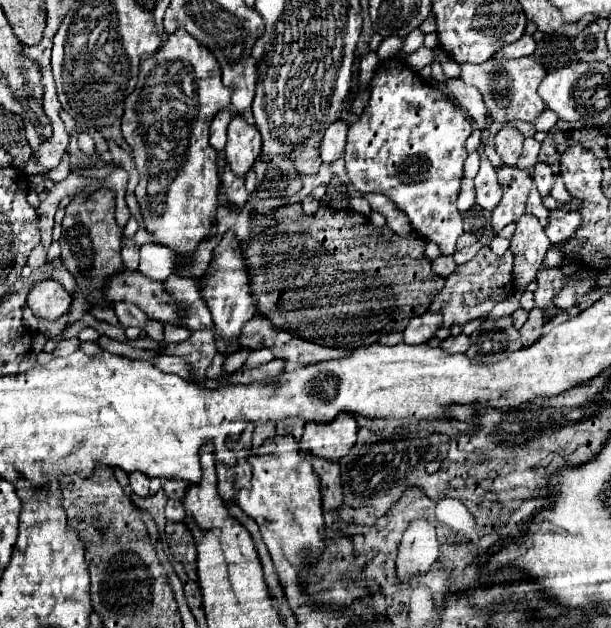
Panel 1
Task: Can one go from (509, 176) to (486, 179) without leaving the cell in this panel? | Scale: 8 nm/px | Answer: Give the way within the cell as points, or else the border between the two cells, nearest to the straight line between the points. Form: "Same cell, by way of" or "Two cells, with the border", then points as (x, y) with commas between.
Two cells, with the border (492, 213), (499, 206), (499, 203), (501, 202), (503, 196), (502, 187), (500, 186), (499, 180), (497, 179), (496, 169)

